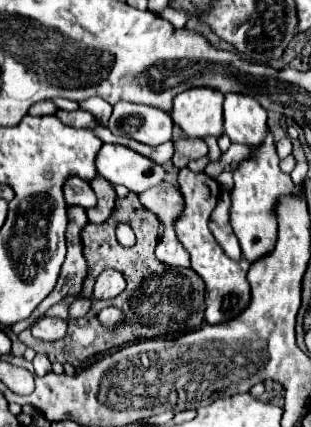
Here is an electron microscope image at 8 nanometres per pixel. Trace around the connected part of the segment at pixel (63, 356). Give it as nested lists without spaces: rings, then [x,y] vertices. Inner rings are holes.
[[[127,195],[127,197],[119,197],[115,201],[115,209],[109,215],[109,219],[101,225],[93,225],[87,223],[85,229],[81,231],[81,239],[83,239],[83,255],[87,259],[87,279],[83,281],[83,291],[81,297],[91,297],[93,285],[97,275],[103,269],[117,269],[123,273],[127,287],[121,295],[109,299],[109,301],[93,301],[93,309],[81,317],[81,319],[69,319],[69,305],[73,303],[73,297],[65,297],[61,299],[57,305],[53,305],[45,315],[47,317],[61,317],[69,323],[69,333],[61,339],[61,341],[51,341],[51,343],[43,343],[39,339],[35,339],[31,335],[31,329],[25,329],[19,339],[35,349],[37,353],[47,353],[47,357],[51,361],[59,361],[59,363],[73,363],[75,367],[79,367],[83,361],[87,361],[89,357],[103,353],[111,347],[121,347],[127,345],[135,339],[155,339],[155,337],[179,337],[187,331],[193,331],[197,327],[201,327],[203,323],[203,291],[205,291],[205,283],[203,279],[199,279],[199,275],[195,275],[195,271],[191,269],[181,269],[181,267],[167,267],[165,263],[157,261],[153,247],[157,245],[157,227],[159,227],[159,219],[141,205],[137,195]],[[119,221],[129,221],[133,225],[133,221],[139,221],[137,227],[137,243],[133,247],[121,247],[119,241],[115,239],[115,227],[119,225]],[[103,307],[117,307],[125,313],[125,321],[115,327],[103,327],[101,321],[97,319],[99,311]],[[79,329],[79,337],[75,335],[75,331]]]

